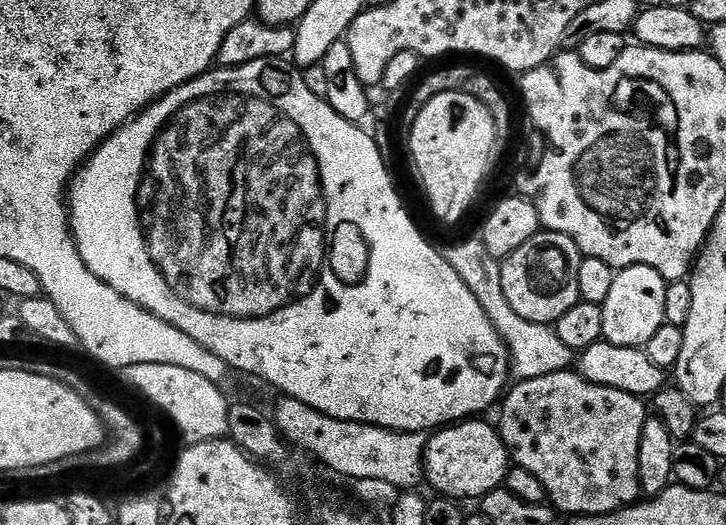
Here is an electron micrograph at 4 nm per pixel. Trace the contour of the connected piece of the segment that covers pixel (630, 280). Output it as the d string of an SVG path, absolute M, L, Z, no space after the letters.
M630 266L621 268L614 278L614 287L606 302L602 306L602 330L604 340L614 346L626 346L627 348L643 348L650 338L654 338L663 324L666 323L666 290L668 284L650 266Z

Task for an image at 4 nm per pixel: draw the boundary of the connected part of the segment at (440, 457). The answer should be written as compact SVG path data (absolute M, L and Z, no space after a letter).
M469 418L459 424L433 431L428 436L428 445L424 451L424 478L427 487L432 487L433 493L457 502L464 500L479 501L480 497L490 494L490 490L501 487L508 477L510 457L502 442L499 431L487 424L484 418Z

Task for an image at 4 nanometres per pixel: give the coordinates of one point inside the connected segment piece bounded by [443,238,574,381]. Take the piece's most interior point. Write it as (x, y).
(534, 350)

